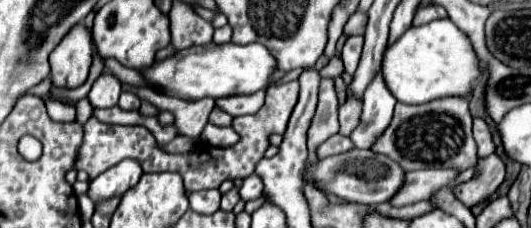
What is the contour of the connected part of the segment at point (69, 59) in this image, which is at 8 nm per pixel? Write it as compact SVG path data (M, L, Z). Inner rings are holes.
M79 22L75 24L63 42L51 52L51 78L55 86L63 88L77 88L81 86L93 62L93 36L91 30Z

